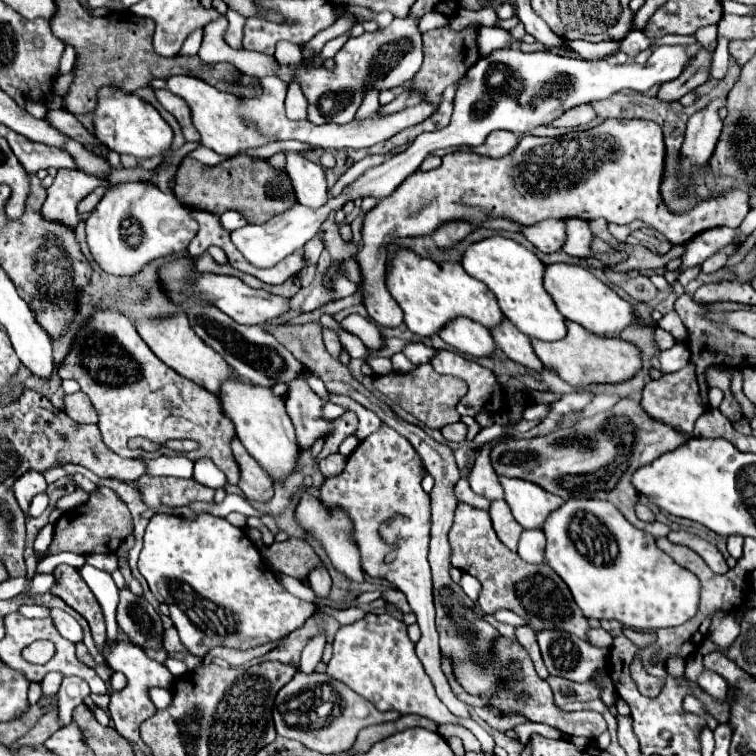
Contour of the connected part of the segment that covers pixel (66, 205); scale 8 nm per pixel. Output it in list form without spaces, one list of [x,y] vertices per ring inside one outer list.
[[[60,169],[54,183],[48,187],[48,197],[42,205],[46,219],[62,221],[70,227],[78,225],[76,203],[98,185],[104,185],[98,177],[90,177],[78,169]]]

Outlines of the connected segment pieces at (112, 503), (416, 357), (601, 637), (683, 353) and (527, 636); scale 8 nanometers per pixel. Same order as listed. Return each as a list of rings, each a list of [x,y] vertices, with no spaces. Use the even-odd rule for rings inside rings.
[[[98,487],[90,493],[90,499],[66,511],[54,525],[54,539],[50,545],[50,555],[72,551],[78,555],[90,555],[90,553],[116,553],[122,539],[132,531],[132,515],[126,507],[126,503],[108,487]]]
[[[408,341],[406,345],[404,345],[404,349],[402,349],[402,353],[414,363],[414,365],[422,365],[422,363],[426,363],[428,359],[432,359],[432,355],[434,355],[434,349],[430,349],[430,347],[426,347],[424,343],[416,343],[416,341]]]
[[[602,627],[590,629],[588,639],[590,639],[592,645],[596,645],[596,647],[610,647],[610,645],[612,645],[612,635],[608,635],[608,631],[604,631]]]
[[[676,343],[674,347],[662,351],[658,359],[662,363],[662,373],[680,371],[680,367],[684,367],[684,363],[688,363],[688,347],[684,343]]]
[[[522,625],[522,627],[516,627],[516,639],[518,643],[528,651],[534,667],[536,667],[536,673],[540,679],[546,679],[548,677],[548,671],[544,667],[544,661],[542,661],[542,655],[540,655],[540,647],[536,643],[536,631],[532,631],[530,625]]]

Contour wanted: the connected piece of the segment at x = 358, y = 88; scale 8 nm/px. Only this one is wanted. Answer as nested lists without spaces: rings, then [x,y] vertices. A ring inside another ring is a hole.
[[[394,17],[384,31],[350,37],[348,43],[334,57],[334,71],[326,71],[324,67],[308,69],[308,61],[304,59],[302,65],[296,69],[280,65],[278,77],[286,83],[298,79],[308,99],[308,119],[312,123],[348,123],[354,119],[354,113],[360,107],[366,85],[372,85],[376,89],[394,89],[402,87],[418,73],[422,65],[422,37],[416,25],[418,19]]]

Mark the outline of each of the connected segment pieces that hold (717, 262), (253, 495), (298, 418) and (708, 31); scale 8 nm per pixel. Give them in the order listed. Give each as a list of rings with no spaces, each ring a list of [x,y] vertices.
[[[740,239],[740,241],[734,241],[734,245],[726,247],[726,249],[722,249],[720,253],[712,255],[710,259],[706,259],[706,261],[702,263],[702,271],[704,271],[704,273],[714,273],[714,271],[718,271],[720,267],[724,267],[724,263],[726,263],[726,257],[728,257],[730,253],[734,253],[736,245],[740,245],[740,243],[742,243],[742,239]]]
[[[234,439],[232,441],[232,451],[234,451],[234,457],[240,465],[240,473],[242,473],[242,479],[238,483],[238,487],[242,489],[244,497],[248,501],[258,501],[258,503],[266,503],[272,499],[274,495],[274,489],[272,489],[272,481],[268,481],[270,477],[262,471],[262,467],[248,455],[248,451],[244,449],[244,445]]]
[[[302,365],[304,371],[300,371],[298,379],[292,379],[288,385],[286,395],[286,411],[296,427],[298,447],[300,451],[306,447],[312,447],[318,437],[326,437],[332,431],[332,423],[322,419],[320,407],[322,399],[308,387],[308,375],[312,375],[306,365]]]
[[[708,25],[702,27],[696,31],[698,39],[700,39],[700,45],[704,45],[704,48],[714,52],[717,47],[717,25]]]

